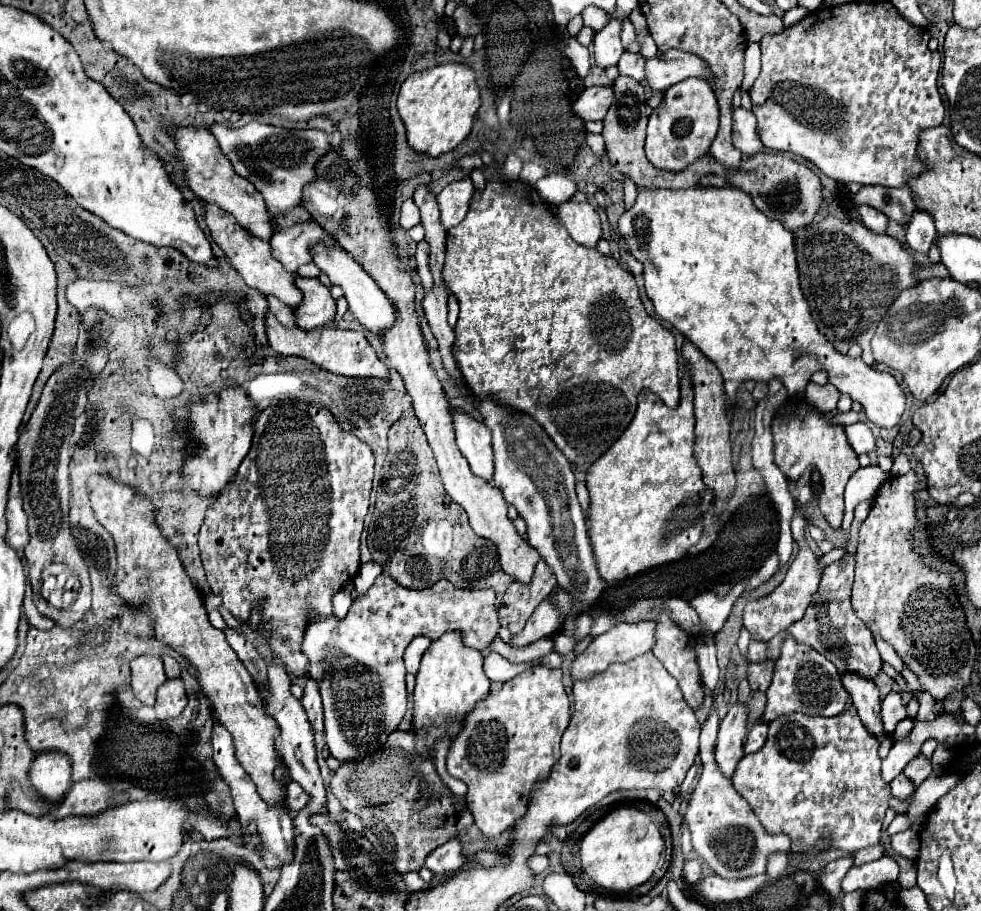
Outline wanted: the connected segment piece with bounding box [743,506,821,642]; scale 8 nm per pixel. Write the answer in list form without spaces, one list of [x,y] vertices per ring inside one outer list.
[[[799,506],[795,508],[795,514],[793,514],[793,538],[795,538],[795,542],[799,544],[801,550],[799,550],[797,558],[793,560],[793,564],[789,566],[785,580],[783,580],[767,598],[749,600],[749,602],[745,604],[743,622],[745,622],[745,628],[749,630],[749,634],[751,634],[755,640],[767,642],[767,640],[771,640],[773,636],[777,636],[779,632],[785,632],[791,624],[795,624],[799,618],[803,618],[807,606],[811,604],[813,594],[817,592],[821,572],[819,572],[819,568],[817,568],[817,558],[815,558],[815,554],[813,554],[813,552],[807,548],[807,544],[805,544],[805,516],[803,516],[803,512],[799,510]]]

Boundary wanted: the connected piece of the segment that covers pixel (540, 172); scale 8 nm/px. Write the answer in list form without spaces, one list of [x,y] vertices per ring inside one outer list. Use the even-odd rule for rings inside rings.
[[[527,162],[525,166],[523,166],[523,170],[521,170],[521,180],[523,182],[527,182],[527,184],[535,184],[539,178],[543,178],[543,176],[547,176],[549,172],[547,172],[547,168],[543,168],[543,166],[539,166],[539,164],[533,164],[533,162]]]

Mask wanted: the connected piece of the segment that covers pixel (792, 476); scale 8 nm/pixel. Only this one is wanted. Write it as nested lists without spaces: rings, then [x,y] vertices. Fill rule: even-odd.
[[[791,398],[787,404],[801,404],[801,414],[779,412],[775,416],[771,426],[773,442],[775,442],[775,464],[787,476],[787,480],[793,480],[793,482],[807,470],[807,466],[815,464],[823,484],[823,490],[819,494],[819,508],[825,514],[827,522],[833,528],[839,528],[845,512],[843,490],[851,474],[859,468],[859,458],[851,448],[851,444],[847,442],[845,430],[841,426],[831,426],[819,412],[815,412],[805,402],[805,398]]]

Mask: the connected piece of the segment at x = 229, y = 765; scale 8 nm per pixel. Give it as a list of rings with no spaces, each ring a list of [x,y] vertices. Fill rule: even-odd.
[[[217,720],[213,722],[213,738],[211,738],[211,742],[213,742],[213,748],[215,748],[213,762],[215,762],[221,778],[227,782],[227,786],[231,790],[239,822],[243,826],[249,824],[249,822],[257,824],[257,832],[259,832],[259,838],[261,838],[261,856],[263,856],[263,862],[269,868],[273,868],[273,870],[281,868],[287,860],[293,858],[293,846],[295,846],[293,844],[293,816],[289,814],[289,810],[279,808],[279,804],[267,804],[259,796],[257,786],[253,784],[253,780],[247,776],[247,772],[241,768],[241,764],[235,758],[233,738],[229,736],[229,732]]]

